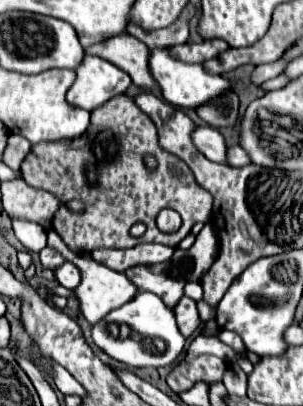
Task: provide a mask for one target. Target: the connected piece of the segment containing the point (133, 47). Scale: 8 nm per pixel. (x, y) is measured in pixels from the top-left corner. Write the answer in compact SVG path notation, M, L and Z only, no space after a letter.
M126 32L122 36L106 40L106 44L96 44L94 48L88 48L86 54L96 54L110 60L112 64L118 64L118 68L128 72L132 82L142 90L156 88L156 80L152 78L148 66L150 48Z

